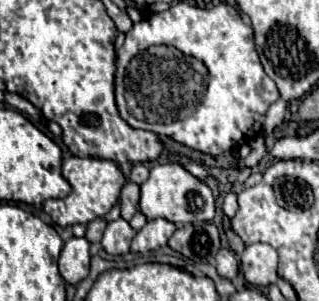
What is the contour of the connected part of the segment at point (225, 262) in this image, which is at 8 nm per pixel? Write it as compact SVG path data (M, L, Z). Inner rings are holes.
M221 248L215 256L215 268L219 272L219 276L227 278L227 280L233 280L237 274L239 274L239 258L233 250L229 248Z

